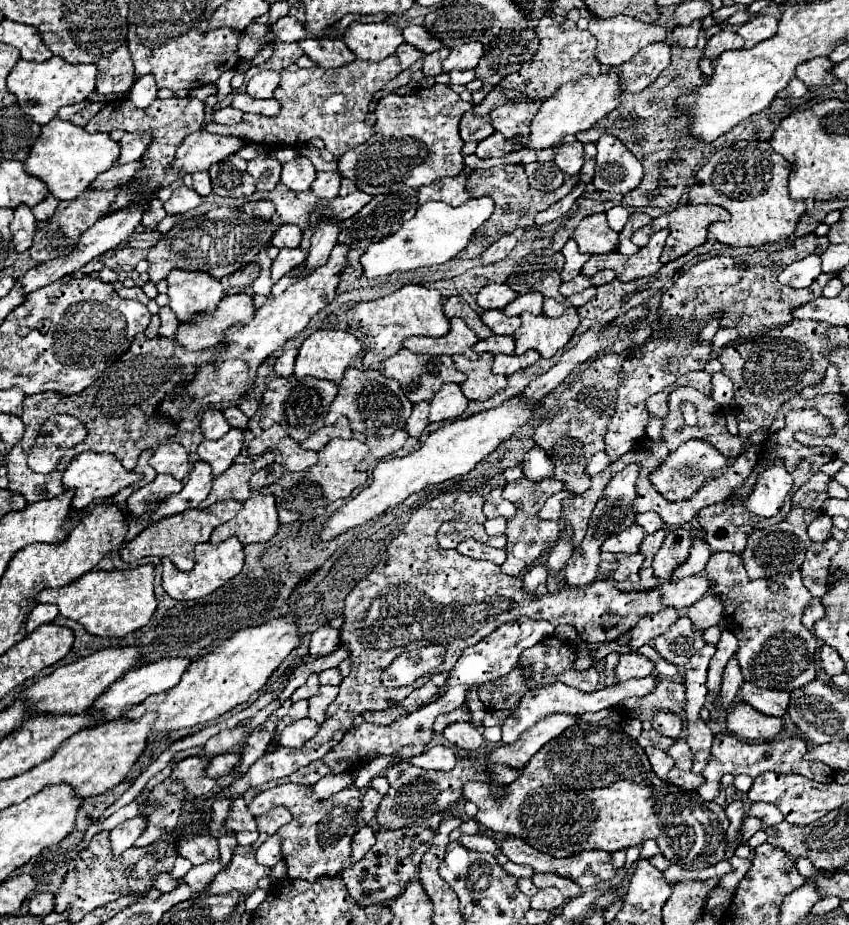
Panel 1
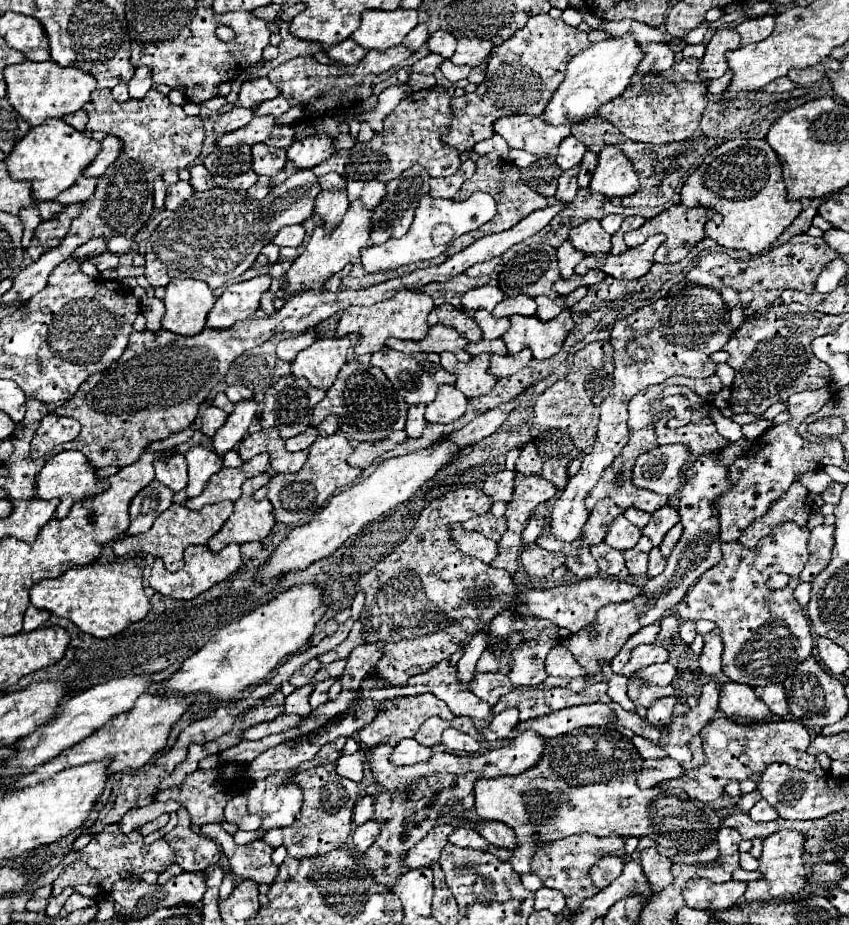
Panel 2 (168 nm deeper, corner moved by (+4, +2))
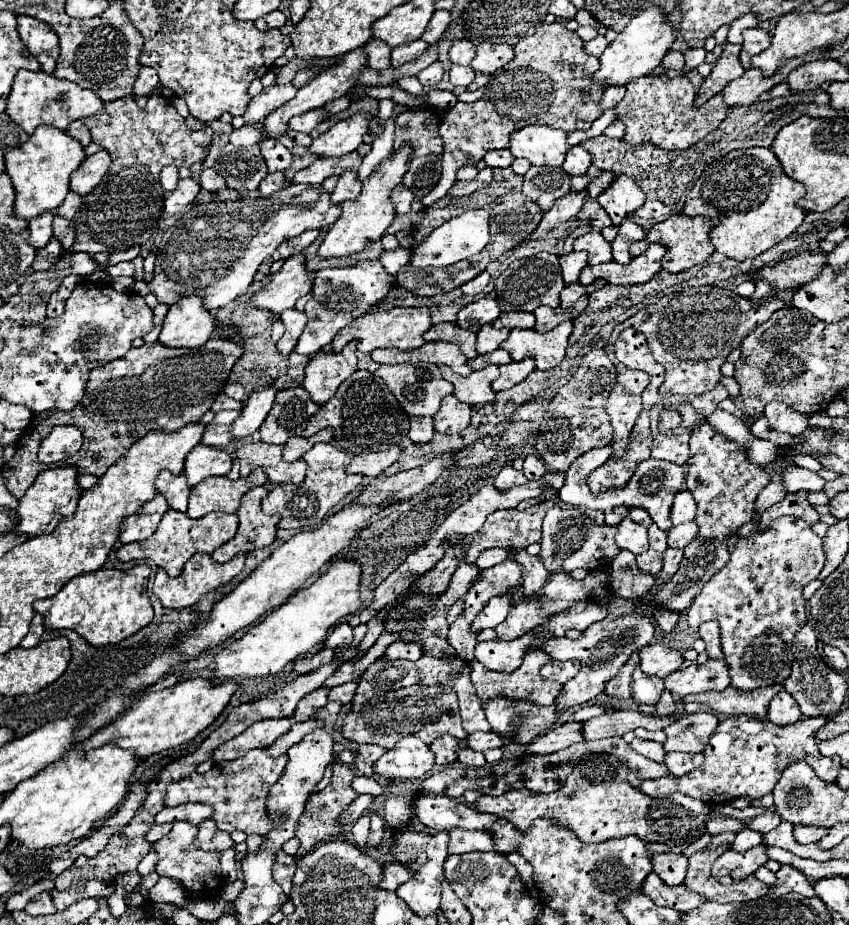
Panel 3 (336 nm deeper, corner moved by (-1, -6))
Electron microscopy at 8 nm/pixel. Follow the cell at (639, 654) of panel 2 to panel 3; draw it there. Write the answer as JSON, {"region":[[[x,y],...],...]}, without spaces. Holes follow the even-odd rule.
{"region":[[[650,645],[640,651],[640,667],[646,675],[666,677],[668,673],[682,667],[682,655],[664,645]]]}

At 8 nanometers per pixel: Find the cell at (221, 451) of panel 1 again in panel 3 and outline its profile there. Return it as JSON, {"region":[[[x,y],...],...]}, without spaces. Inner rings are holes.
{"region":[[[270,385],[270,387],[256,389],[256,391],[248,397],[246,407],[242,409],[240,417],[232,423],[230,433],[232,433],[234,439],[244,439],[244,437],[252,435],[254,431],[258,431],[258,427],[260,427],[262,421],[266,419],[268,411],[272,409],[274,395],[276,395],[276,389]]]}

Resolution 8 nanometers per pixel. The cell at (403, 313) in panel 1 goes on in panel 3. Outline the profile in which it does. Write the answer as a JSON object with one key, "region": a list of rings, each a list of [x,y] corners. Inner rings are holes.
{"region":[[[392,307],[388,311],[366,313],[366,315],[358,317],[358,319],[354,319],[354,321],[350,321],[334,337],[332,349],[338,353],[352,339],[360,341],[360,351],[362,353],[372,353],[374,349],[380,349],[380,347],[398,347],[402,351],[406,351],[406,349],[418,349],[418,347],[422,347],[426,343],[422,335],[430,327],[432,327],[432,319],[430,319],[430,309],[428,307]]]}

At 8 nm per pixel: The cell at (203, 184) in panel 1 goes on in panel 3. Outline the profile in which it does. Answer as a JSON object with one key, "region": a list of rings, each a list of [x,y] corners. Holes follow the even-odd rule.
{"region":[[[206,169],[206,171],[202,171],[202,173],[200,173],[200,187],[202,187],[202,189],[206,189],[206,191],[210,191],[210,193],[214,193],[214,191],[224,189],[224,187],[226,187],[226,183],[224,183],[224,179],[222,179],[216,171]]]}

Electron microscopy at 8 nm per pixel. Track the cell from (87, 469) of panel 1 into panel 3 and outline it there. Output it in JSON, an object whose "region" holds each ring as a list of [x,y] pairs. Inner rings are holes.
{"region":[[[66,465],[66,467],[42,471],[36,477],[36,481],[32,483],[32,487],[26,491],[26,495],[20,499],[20,507],[16,509],[16,513],[20,515],[20,523],[18,523],[16,531],[28,533],[28,535],[52,533],[62,519],[68,519],[76,513],[76,505],[78,505],[82,491],[84,489],[78,485],[78,467]],[[44,521],[48,521],[48,523],[44,525]]]}

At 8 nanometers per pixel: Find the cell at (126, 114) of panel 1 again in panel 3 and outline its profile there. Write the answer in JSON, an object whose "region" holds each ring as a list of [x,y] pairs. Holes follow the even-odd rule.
{"region":[[[152,93],[144,109],[138,107],[132,95],[106,101],[104,105],[102,113],[82,121],[90,129],[92,141],[110,153],[112,165],[96,189],[84,197],[84,207],[74,215],[76,245],[68,249],[68,255],[80,251],[116,253],[146,243],[164,211],[164,191],[160,187],[162,167],[192,167],[208,157],[212,143],[210,127],[204,125],[200,131],[190,131],[170,99],[160,93]]]}

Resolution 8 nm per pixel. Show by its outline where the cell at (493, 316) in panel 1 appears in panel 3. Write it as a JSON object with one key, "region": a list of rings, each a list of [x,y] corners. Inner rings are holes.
{"region":[[[484,325],[480,331],[478,331],[478,353],[486,355],[486,353],[492,353],[500,347],[500,343],[508,337],[508,329],[496,329],[492,325]]]}

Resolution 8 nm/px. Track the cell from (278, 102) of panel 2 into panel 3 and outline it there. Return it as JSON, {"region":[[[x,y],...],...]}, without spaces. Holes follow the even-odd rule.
{"region":[[[314,109],[314,111],[308,111],[308,113],[302,113],[298,117],[292,117],[288,127],[292,131],[302,131],[302,133],[312,133],[312,129],[326,117],[326,111],[324,109]]]}

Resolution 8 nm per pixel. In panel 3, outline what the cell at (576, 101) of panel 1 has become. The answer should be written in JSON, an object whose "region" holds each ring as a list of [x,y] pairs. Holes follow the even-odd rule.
{"region":[[[650,9],[650,11],[642,11],[642,15],[634,17],[626,29],[622,33],[618,33],[618,37],[608,43],[608,47],[604,49],[604,53],[600,55],[600,69],[592,73],[592,81],[600,83],[604,89],[614,85],[628,85],[630,81],[642,77],[642,75],[650,75],[654,73],[654,69],[660,65],[662,57],[666,55],[666,51],[670,49],[674,35],[672,35],[672,25],[668,23],[668,19],[664,19],[664,13],[660,9]]]}

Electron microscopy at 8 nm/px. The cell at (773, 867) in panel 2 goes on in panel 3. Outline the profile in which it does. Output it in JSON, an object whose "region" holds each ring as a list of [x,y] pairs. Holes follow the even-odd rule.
{"region":[[[794,827],[794,839],[802,845],[820,841],[822,835],[826,835],[826,833],[828,833],[828,829],[822,829],[822,827]]]}

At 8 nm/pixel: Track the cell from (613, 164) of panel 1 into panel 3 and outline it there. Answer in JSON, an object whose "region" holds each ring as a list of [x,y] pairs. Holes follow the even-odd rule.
{"region":[[[616,175],[604,193],[598,195],[598,203],[606,209],[612,225],[620,225],[622,219],[644,205],[644,191],[626,175]]]}

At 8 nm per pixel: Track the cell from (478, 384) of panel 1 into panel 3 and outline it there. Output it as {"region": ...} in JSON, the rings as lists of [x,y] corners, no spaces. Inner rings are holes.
{"region":[[[442,365],[442,375],[446,381],[450,381],[456,389],[454,395],[468,405],[482,405],[482,403],[492,403],[494,401],[494,391],[490,387],[490,383],[498,377],[498,367],[496,365],[488,365],[480,371],[470,373],[468,377],[462,377],[458,373],[454,373],[448,365]]]}

